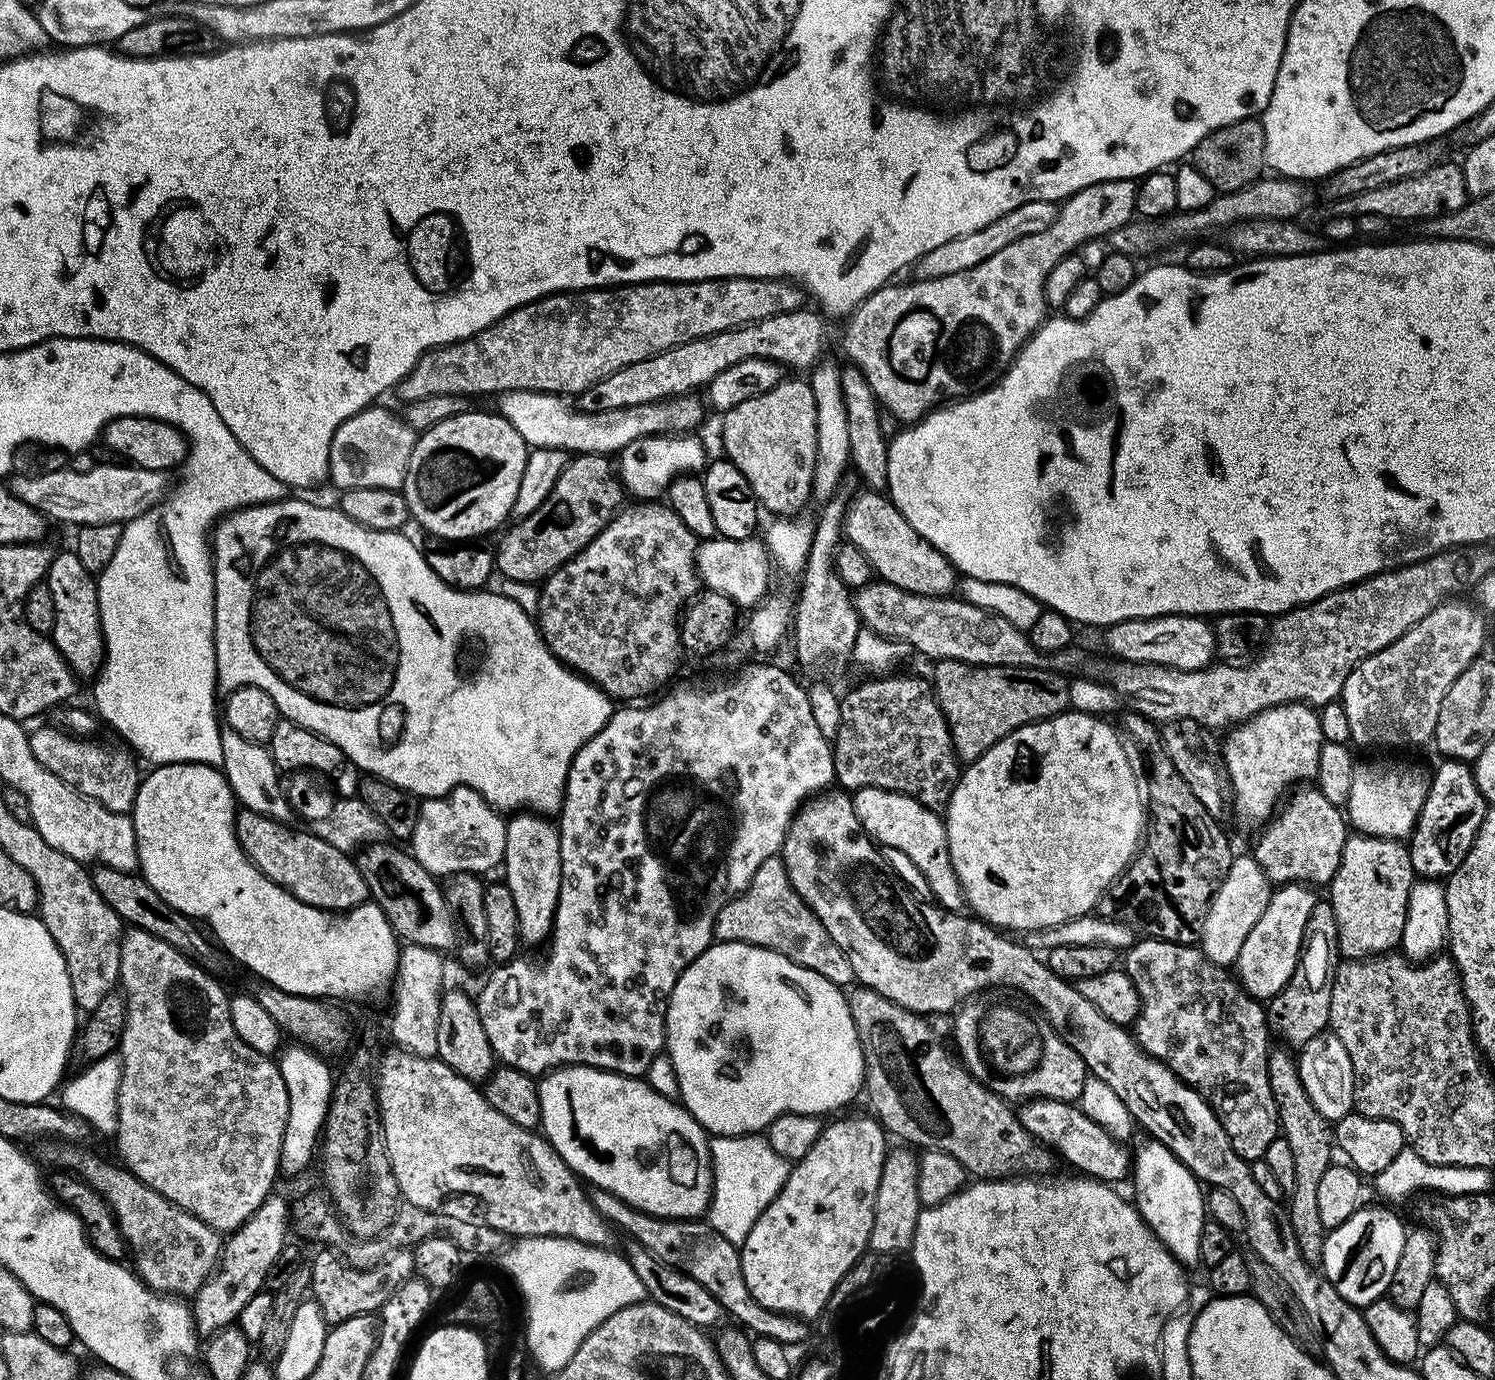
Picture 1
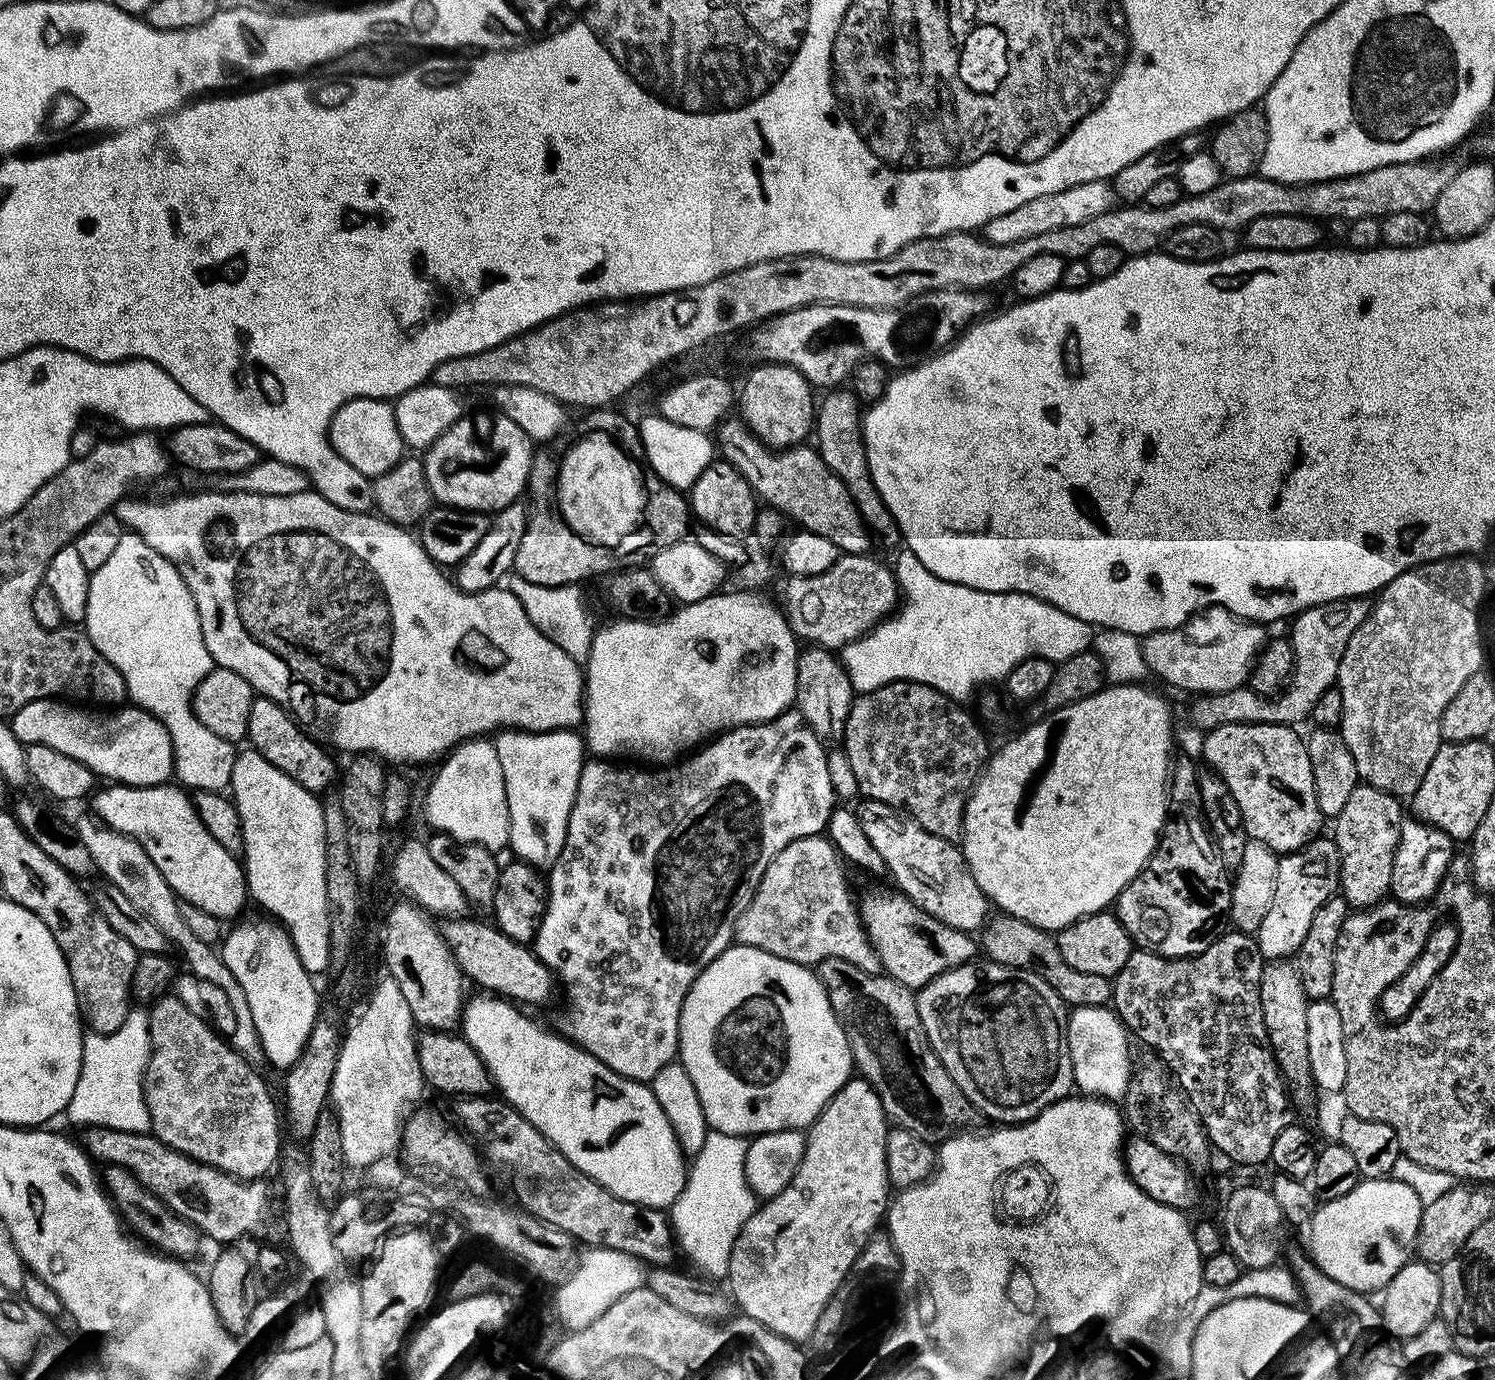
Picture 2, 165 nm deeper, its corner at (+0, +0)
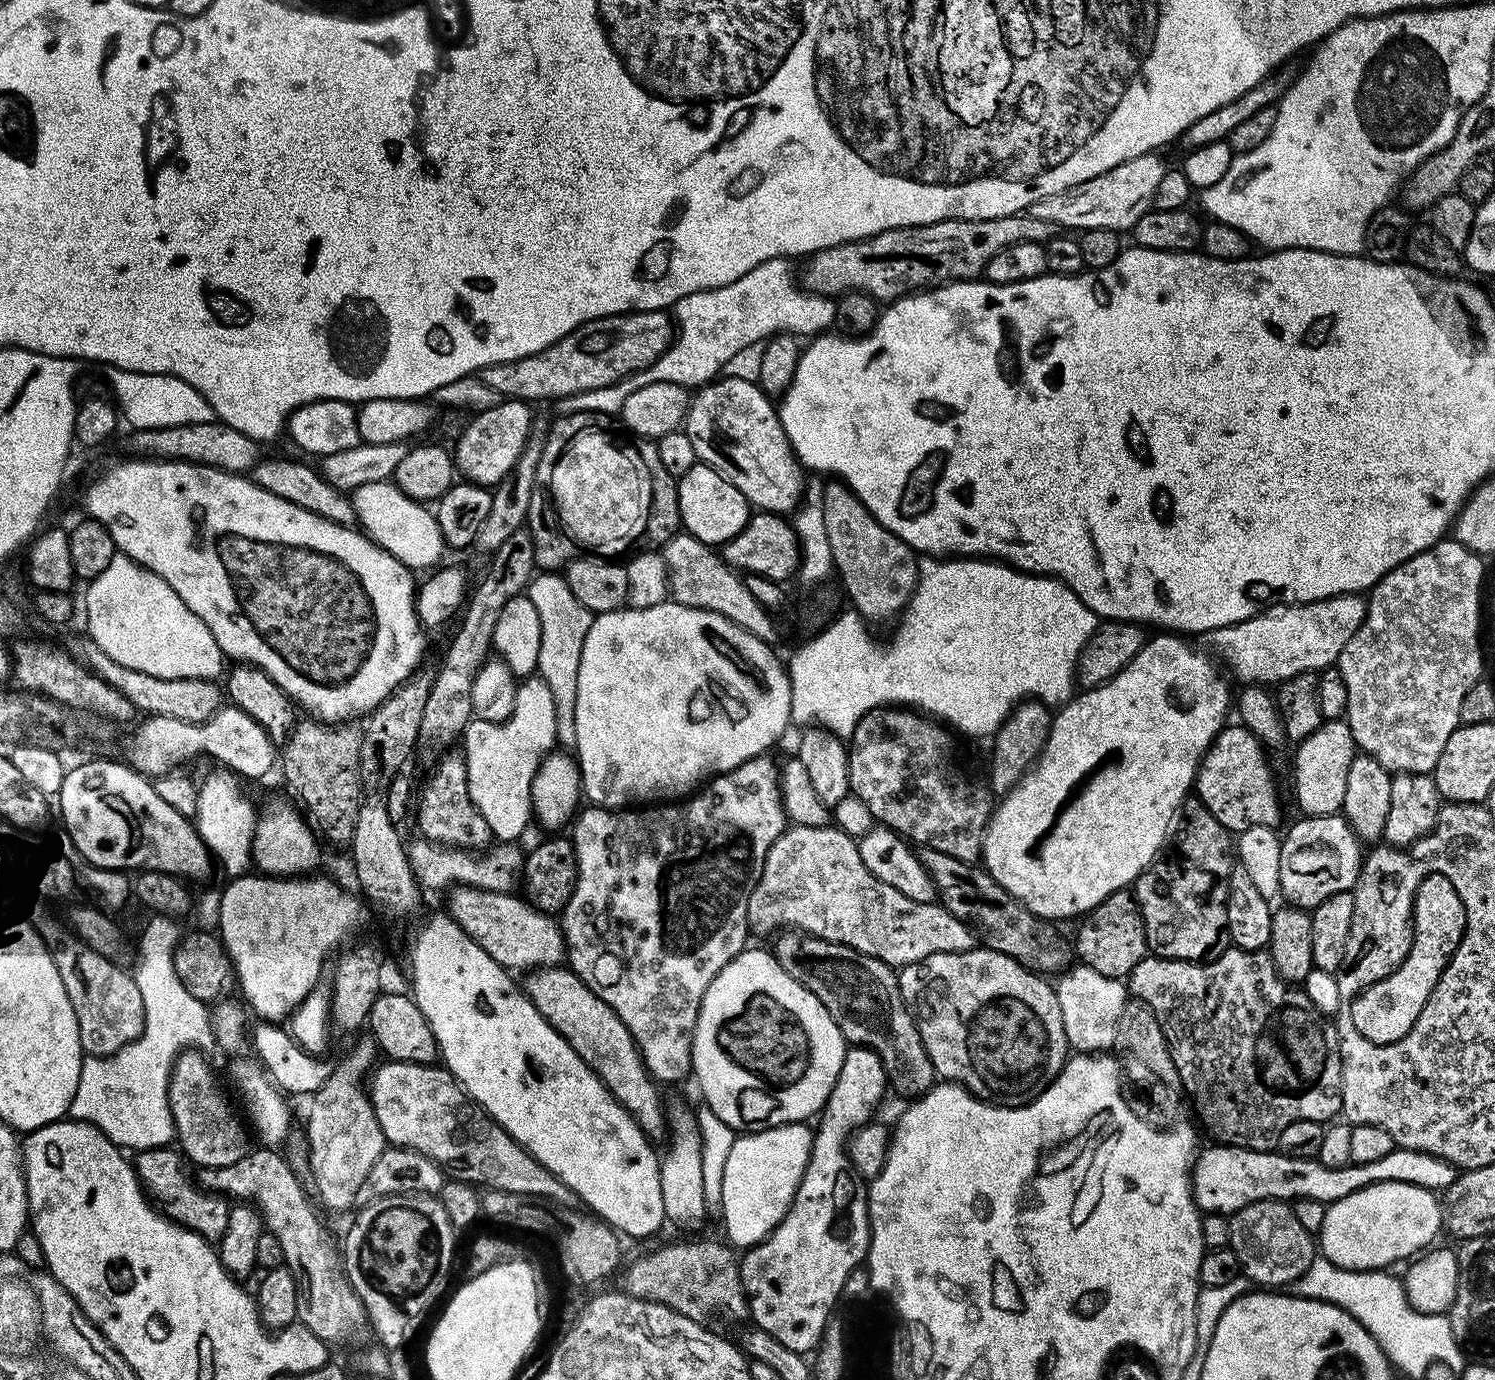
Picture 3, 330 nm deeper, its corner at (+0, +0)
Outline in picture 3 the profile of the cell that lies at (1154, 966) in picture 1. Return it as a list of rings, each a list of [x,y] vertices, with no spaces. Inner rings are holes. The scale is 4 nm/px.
[[[1228,946],[1207,962],[1163,960],[1160,956],[1148,954],[1142,962],[1138,962],[1138,966],[1134,966],[1134,970],[1126,977],[1126,984],[1131,995],[1146,1006],[1150,1006],[1154,1018],[1158,1018],[1158,1026],[1162,1026],[1162,1034],[1168,1043],[1168,1053],[1171,1054],[1174,1066],[1180,1075],[1181,1089],[1186,1096],[1188,1091],[1188,1096],[1192,1099],[1192,1104],[1196,1107],[1205,1130],[1213,1136],[1216,1144],[1229,1144],[1232,1148],[1249,1148],[1255,1152],[1270,1152],[1276,1148],[1282,1130],[1286,1130],[1290,1122],[1299,1120],[1328,1122],[1335,1117],[1332,1116],[1335,1112],[1337,1115],[1341,1111],[1342,1066],[1340,1065],[1340,1046],[1336,1043],[1336,1037],[1329,1029],[1328,1032],[1324,1029],[1325,1017],[1316,1009],[1314,1002],[1310,1002],[1308,995],[1302,990],[1297,990],[1276,972],[1275,964],[1267,951],[1247,952],[1235,946]],[[1260,1048],[1284,1048],[1284,1072],[1280,1068],[1268,1069],[1268,1060],[1260,1053]]]

